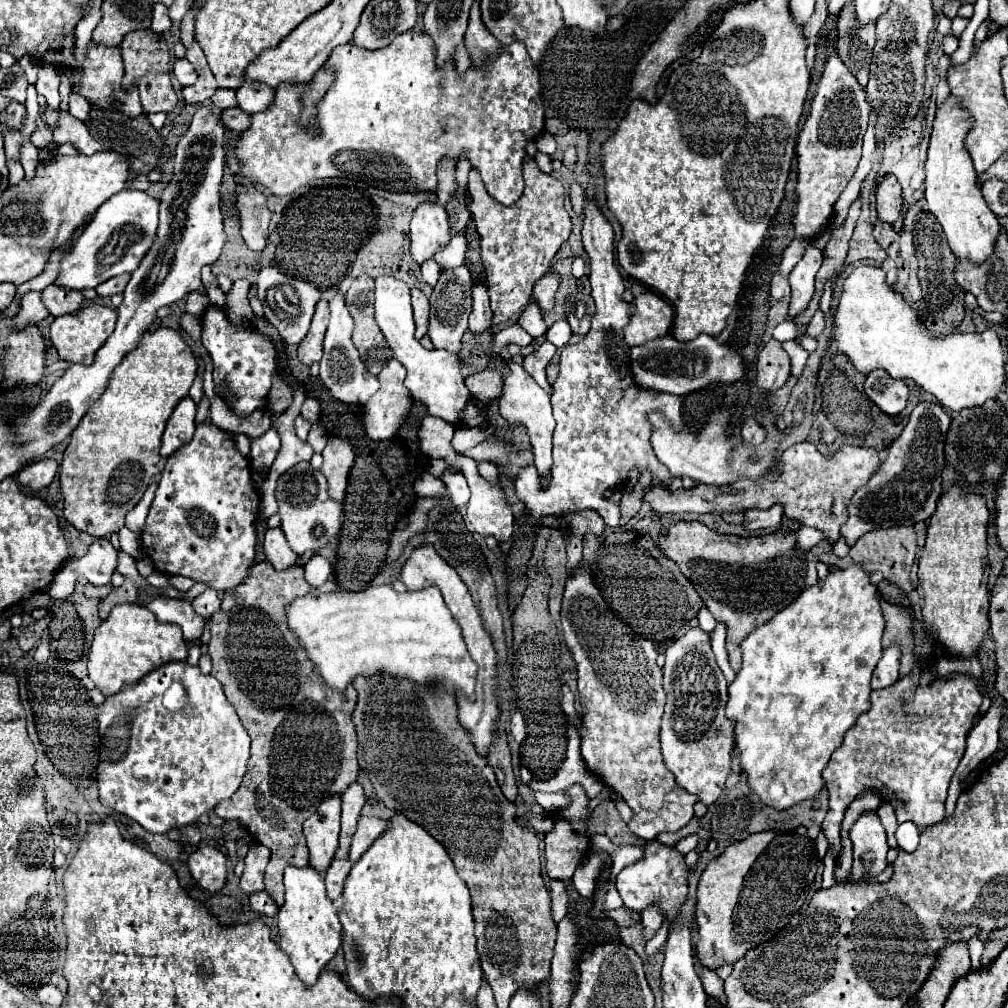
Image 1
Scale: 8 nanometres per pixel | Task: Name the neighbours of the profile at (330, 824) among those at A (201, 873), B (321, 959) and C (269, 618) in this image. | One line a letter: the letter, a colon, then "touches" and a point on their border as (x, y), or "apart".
A: apart
B: touches (315, 867)
C: touches (311, 816)

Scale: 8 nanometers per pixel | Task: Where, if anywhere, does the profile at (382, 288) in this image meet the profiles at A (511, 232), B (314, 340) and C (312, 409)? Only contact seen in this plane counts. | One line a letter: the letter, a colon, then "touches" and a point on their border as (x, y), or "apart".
A: apart
B: apart
C: apart

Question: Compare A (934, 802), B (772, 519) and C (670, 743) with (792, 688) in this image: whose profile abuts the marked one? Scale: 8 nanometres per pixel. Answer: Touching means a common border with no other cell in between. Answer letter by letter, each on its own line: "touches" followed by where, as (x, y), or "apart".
A: touches (843, 738)
B: apart
C: touches (730, 721)

